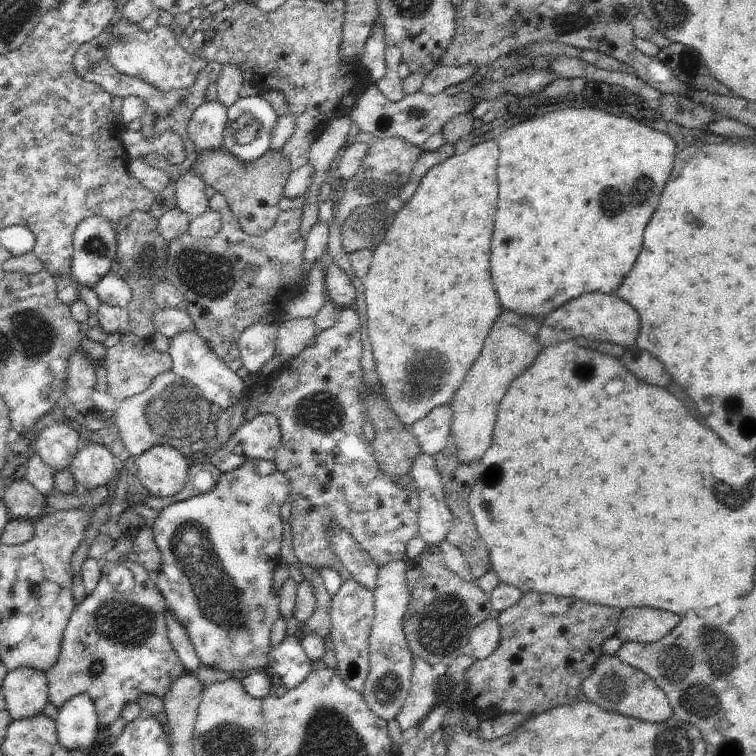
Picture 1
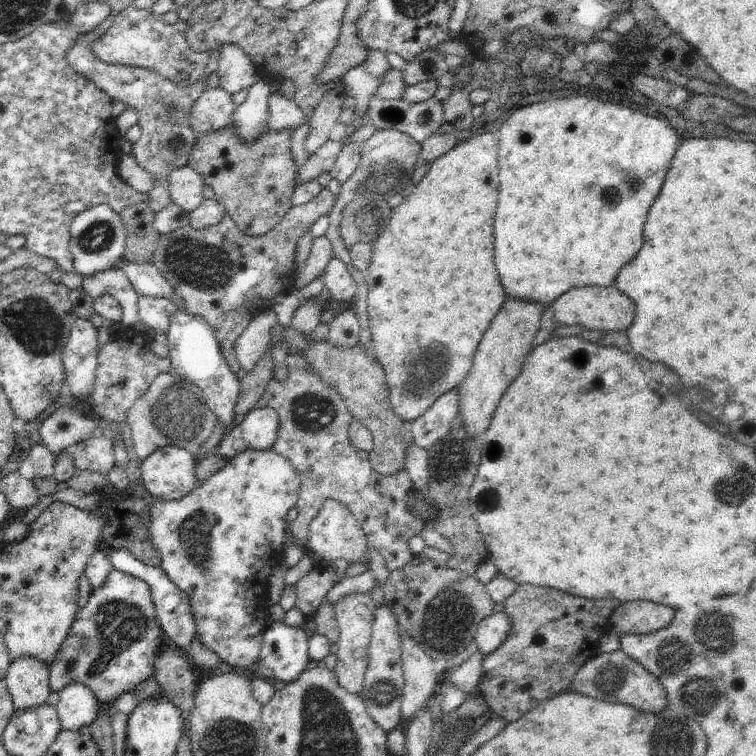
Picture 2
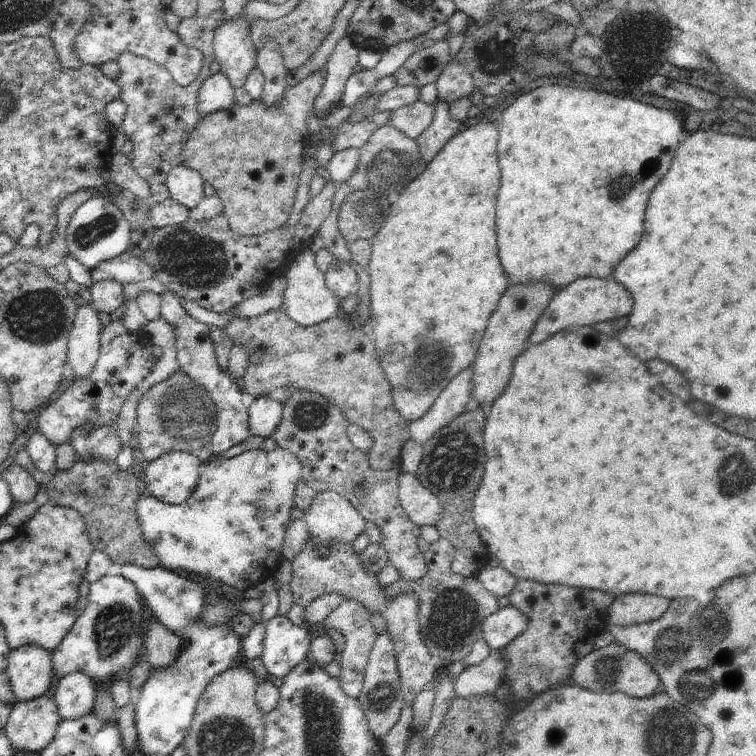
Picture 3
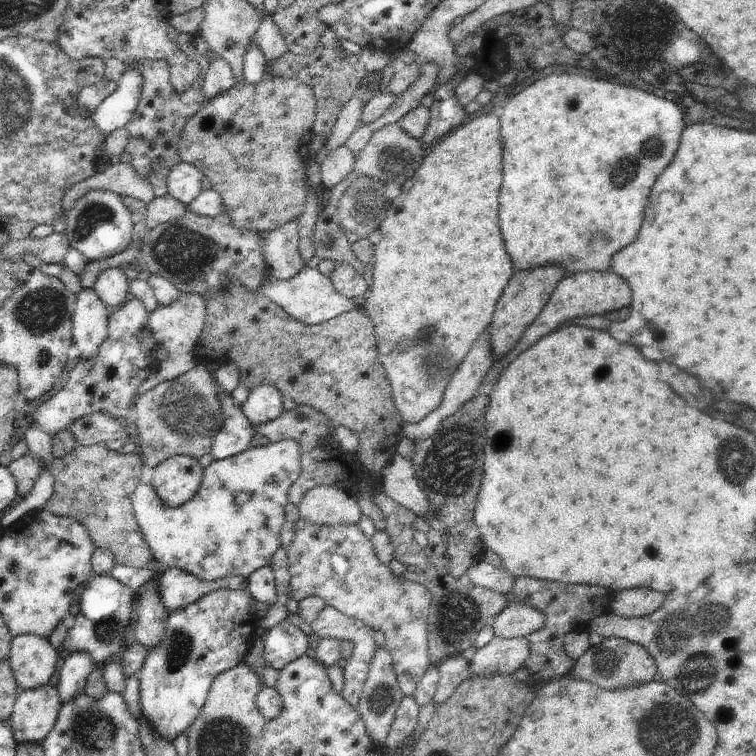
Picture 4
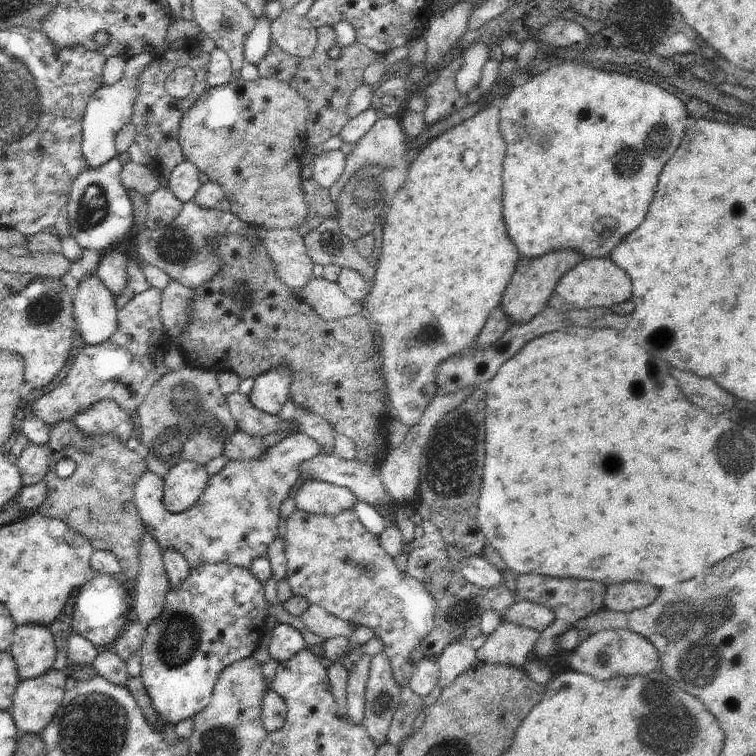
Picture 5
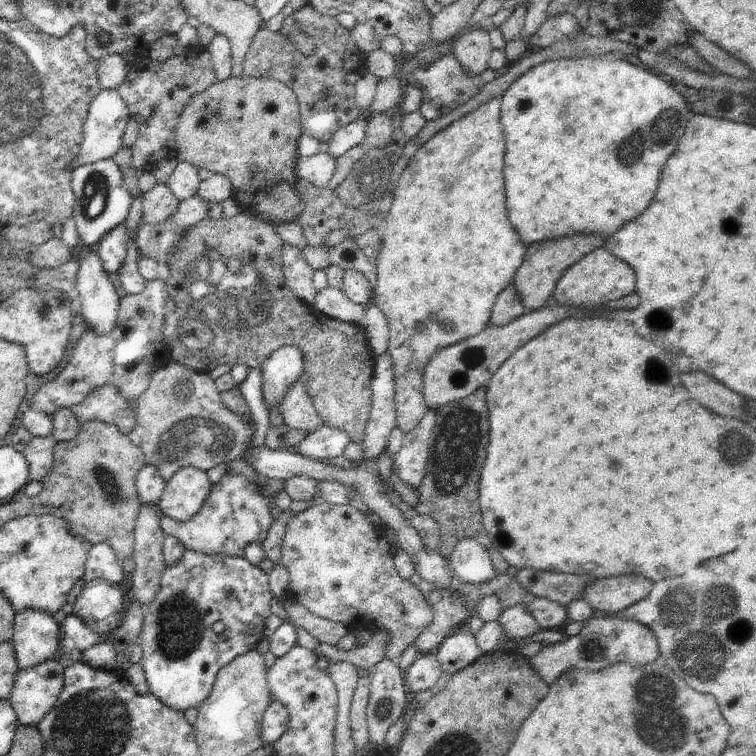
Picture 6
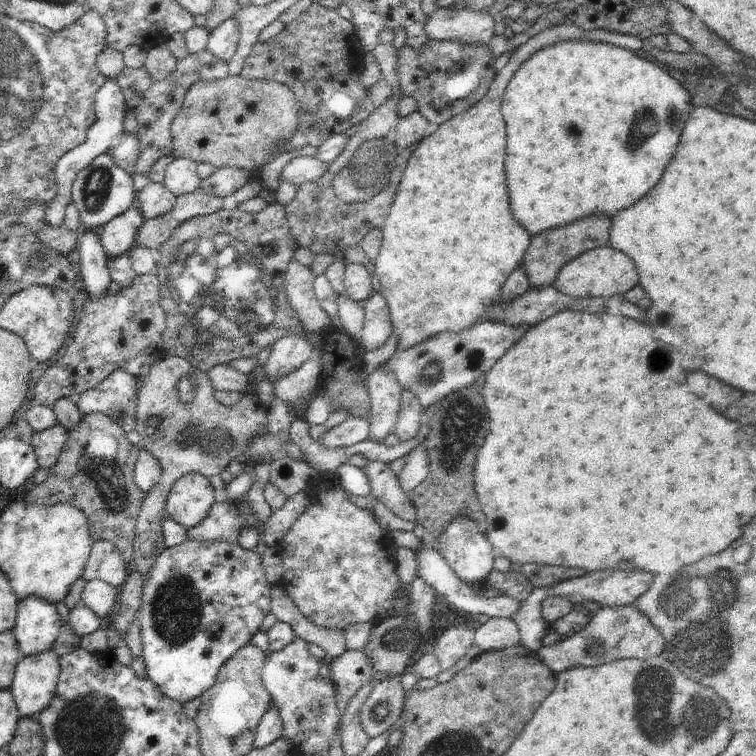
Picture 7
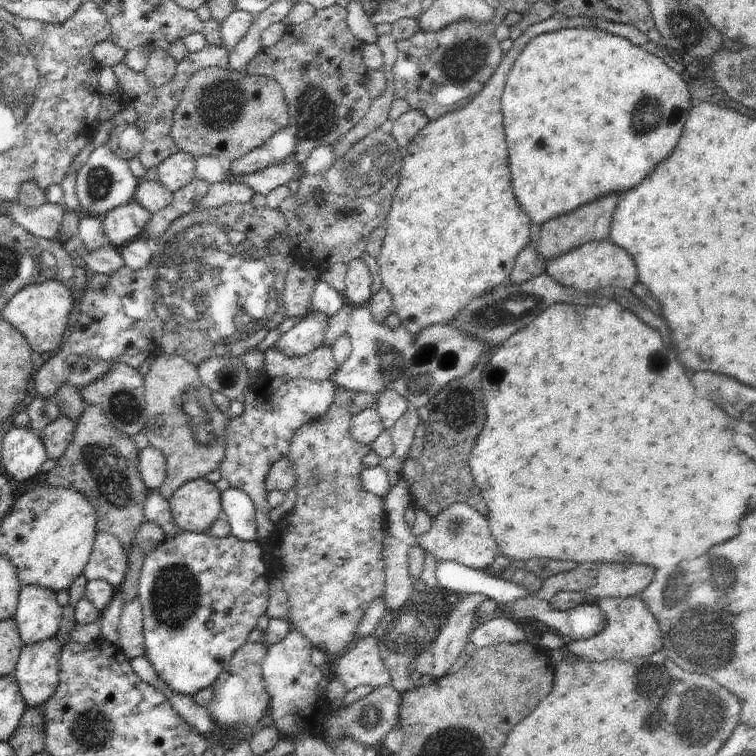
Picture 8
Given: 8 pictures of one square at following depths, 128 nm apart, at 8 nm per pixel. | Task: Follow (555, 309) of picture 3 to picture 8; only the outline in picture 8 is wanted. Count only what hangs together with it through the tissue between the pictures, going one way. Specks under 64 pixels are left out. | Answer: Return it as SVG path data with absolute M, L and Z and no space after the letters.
M610 240L590 241L561 257L552 259L546 263L545 273L565 287L582 292L618 287L629 294L630 289L639 281L633 256L625 248L616 246Z

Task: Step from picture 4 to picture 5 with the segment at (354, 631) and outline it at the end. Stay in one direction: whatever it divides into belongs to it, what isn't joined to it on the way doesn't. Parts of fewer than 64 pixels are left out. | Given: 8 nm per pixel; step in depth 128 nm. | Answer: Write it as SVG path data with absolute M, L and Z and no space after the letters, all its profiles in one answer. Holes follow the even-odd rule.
M310 605L302 613L302 622L310 632L317 634L325 639L334 639L338 637L350 637L357 629L356 625L350 622L336 618L332 614L328 614L324 608L320 606ZM362 656L350 669L346 697L348 700L347 721L354 726L362 726L365 718L366 686L371 668L370 656Z

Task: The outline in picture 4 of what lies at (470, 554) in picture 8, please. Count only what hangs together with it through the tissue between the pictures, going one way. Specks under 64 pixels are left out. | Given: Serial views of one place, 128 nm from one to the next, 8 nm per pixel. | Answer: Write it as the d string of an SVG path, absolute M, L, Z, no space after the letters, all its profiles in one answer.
M483 560L471 566L467 570L466 576L477 587L484 587L485 589L490 589L503 595L506 595L507 592L512 590L514 581L516 580L507 571L506 567L496 567Z

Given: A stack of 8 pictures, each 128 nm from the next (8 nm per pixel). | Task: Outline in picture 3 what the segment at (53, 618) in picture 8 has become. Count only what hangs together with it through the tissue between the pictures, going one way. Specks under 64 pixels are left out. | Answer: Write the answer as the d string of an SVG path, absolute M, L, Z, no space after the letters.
M24 645L9 656L5 673L18 703L33 701L48 692L54 678L52 653L38 645Z

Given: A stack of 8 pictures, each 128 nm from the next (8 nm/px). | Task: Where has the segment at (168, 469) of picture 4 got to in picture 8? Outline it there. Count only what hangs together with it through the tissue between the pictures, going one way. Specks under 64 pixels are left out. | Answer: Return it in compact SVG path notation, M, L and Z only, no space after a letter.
M197 478L185 482L168 500L170 510L176 524L183 531L191 533L206 533L210 525L222 515L221 492L207 478Z

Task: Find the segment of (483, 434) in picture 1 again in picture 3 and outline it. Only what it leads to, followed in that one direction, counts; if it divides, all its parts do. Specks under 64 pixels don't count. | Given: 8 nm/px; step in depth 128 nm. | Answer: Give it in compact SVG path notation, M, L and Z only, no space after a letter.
M543 280L542 283L509 286L502 295L488 321L471 366L473 368L471 398L476 398L482 409L490 408L502 396L502 390L506 390L512 378L513 364L526 350L526 341L555 292L556 290Z

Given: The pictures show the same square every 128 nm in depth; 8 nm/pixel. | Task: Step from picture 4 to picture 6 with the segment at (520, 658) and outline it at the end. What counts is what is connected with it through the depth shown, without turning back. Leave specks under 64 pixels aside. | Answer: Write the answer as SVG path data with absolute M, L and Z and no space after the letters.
M528 593L526 600L522 604L510 607L497 618L505 629L505 634L510 639L522 640L528 636L534 636L541 630L541 626L532 618L532 615L525 610L526 605L534 598L533 594Z

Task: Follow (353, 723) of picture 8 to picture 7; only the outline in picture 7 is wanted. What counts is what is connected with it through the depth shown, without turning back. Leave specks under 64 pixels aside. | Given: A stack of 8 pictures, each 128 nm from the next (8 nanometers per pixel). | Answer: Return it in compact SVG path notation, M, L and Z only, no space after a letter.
M388 673L385 680L375 683L362 705L359 716L361 725L371 739L391 731L392 725L401 716L405 704L401 682L401 675Z

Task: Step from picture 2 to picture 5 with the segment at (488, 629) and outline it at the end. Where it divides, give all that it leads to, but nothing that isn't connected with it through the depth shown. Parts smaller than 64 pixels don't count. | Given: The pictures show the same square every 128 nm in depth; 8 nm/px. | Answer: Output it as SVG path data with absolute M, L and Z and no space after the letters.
M525 599L518 600L510 606L505 611L504 617L508 618L508 622L514 622L538 632L543 632L556 620L556 614L548 606Z

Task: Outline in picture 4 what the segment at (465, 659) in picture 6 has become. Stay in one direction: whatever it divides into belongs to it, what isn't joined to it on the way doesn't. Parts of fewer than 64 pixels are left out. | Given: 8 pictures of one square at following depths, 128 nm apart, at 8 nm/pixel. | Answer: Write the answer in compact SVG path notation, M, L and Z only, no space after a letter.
M461 653L442 660L438 667L437 691L432 700L435 709L440 708L454 694L456 688L469 678L469 662L464 660Z

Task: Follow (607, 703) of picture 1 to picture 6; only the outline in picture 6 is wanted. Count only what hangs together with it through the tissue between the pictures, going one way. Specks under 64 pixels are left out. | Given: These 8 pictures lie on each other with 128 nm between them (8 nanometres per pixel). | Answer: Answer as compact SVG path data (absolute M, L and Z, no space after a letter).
M614 617L589 620L583 629L562 642L549 644L533 657L527 659L532 670L548 685L562 673L575 669L601 671L610 665L628 663L641 667L659 658L659 644L651 629L636 621L625 621Z

